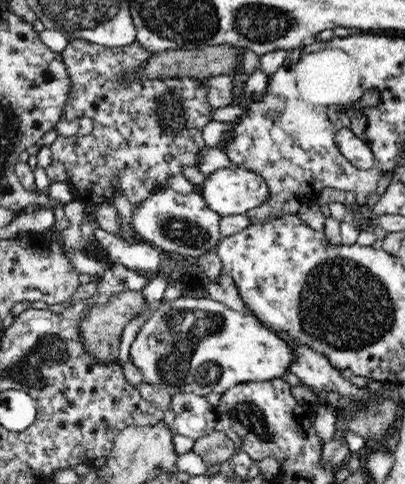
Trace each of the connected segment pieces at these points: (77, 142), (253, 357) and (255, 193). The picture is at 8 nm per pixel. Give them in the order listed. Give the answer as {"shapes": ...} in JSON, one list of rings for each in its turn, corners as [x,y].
{"shapes":[[[[75,38],[69,40],[66,48],[61,53],[64,55],[66,69],[72,73],[73,81],[72,100],[65,106],[65,116],[68,120],[91,118],[94,123],[93,131],[90,134],[84,136],[72,135],[68,136],[68,138],[58,134],[58,138],[56,138],[55,142],[50,146],[53,160],[64,165],[66,168],[66,175],[68,175],[65,182],[66,185],[70,188],[73,196],[76,196],[76,192],[78,192],[80,202],[83,202],[85,205],[94,205],[98,208],[103,203],[111,204],[112,200],[114,200],[115,193],[122,193],[132,205],[141,205],[142,202],[148,201],[150,196],[158,189],[166,188],[166,184],[168,184],[166,178],[182,174],[182,168],[198,166],[200,152],[203,152],[207,148],[206,142],[204,142],[204,138],[202,138],[202,128],[204,128],[208,122],[212,122],[212,112],[214,112],[215,109],[208,104],[208,87],[206,87],[204,83],[200,83],[200,80],[194,77],[155,79],[144,77],[143,79],[134,79],[133,81],[132,79],[128,79],[128,75],[124,75],[126,72],[127,74],[132,74],[136,68],[142,68],[152,56],[152,53],[146,51],[146,47],[143,47],[138,39],[123,47],[107,47],[94,44],[93,42],[81,38]]],[[[180,297],[175,300],[162,300],[157,303],[153,313],[147,317],[147,321],[143,324],[138,332],[135,340],[131,344],[129,350],[129,358],[134,361],[134,365],[140,369],[143,374],[143,380],[150,384],[161,384],[172,396],[178,393],[196,393],[196,395],[207,396],[210,392],[218,392],[222,394],[232,386],[240,385],[244,382],[264,382],[274,378],[282,378],[284,374],[292,371],[292,366],[296,364],[296,347],[288,339],[283,339],[279,333],[274,333],[262,324],[253,313],[248,309],[243,311],[232,310],[230,307],[222,304],[222,302],[215,301],[210,297],[193,298],[193,297]]],[[[234,166],[216,170],[198,190],[209,208],[221,216],[247,215],[250,210],[261,208],[270,198],[269,184],[261,175]]]]}

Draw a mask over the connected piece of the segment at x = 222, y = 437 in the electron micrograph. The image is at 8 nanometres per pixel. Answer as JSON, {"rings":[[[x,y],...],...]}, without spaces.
{"rings":[[[221,429],[212,431],[202,438],[194,439],[193,451],[208,467],[228,461],[235,449],[235,444]]]}

